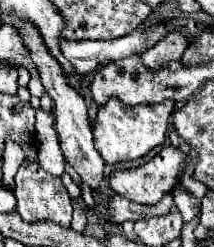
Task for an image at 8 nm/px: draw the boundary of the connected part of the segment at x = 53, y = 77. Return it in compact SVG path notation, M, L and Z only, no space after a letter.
M22 24L20 36L24 38L24 44L30 50L30 56L32 56L32 60L38 66L38 72L40 72L44 90L54 100L56 132L58 132L60 148L62 148L66 160L76 168L76 172L80 174L80 178L92 190L100 188L100 182L104 182L104 168L106 168L106 164L104 164L100 152L96 150L96 146L92 142L92 130L90 130L90 120L88 120L88 110L86 110L84 98L68 84L66 76L62 76L62 68L58 68L58 64L54 64L54 60L50 60L50 56L46 56L46 48L42 48L42 38L38 36L38 32L34 32L34 28L30 28L30 24Z

